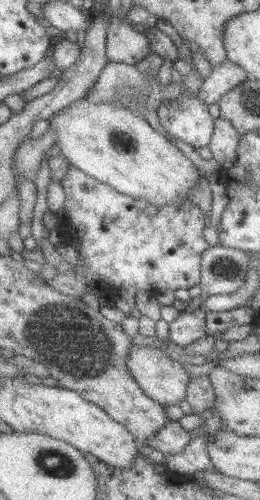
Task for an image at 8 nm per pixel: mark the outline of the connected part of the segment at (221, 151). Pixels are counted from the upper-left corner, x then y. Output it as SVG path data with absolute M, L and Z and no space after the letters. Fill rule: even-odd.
M222 115L219 116L216 119L214 135L208 148L221 168L231 169L231 165L237 159L235 149L237 149L239 139L240 136L231 126L231 121Z

